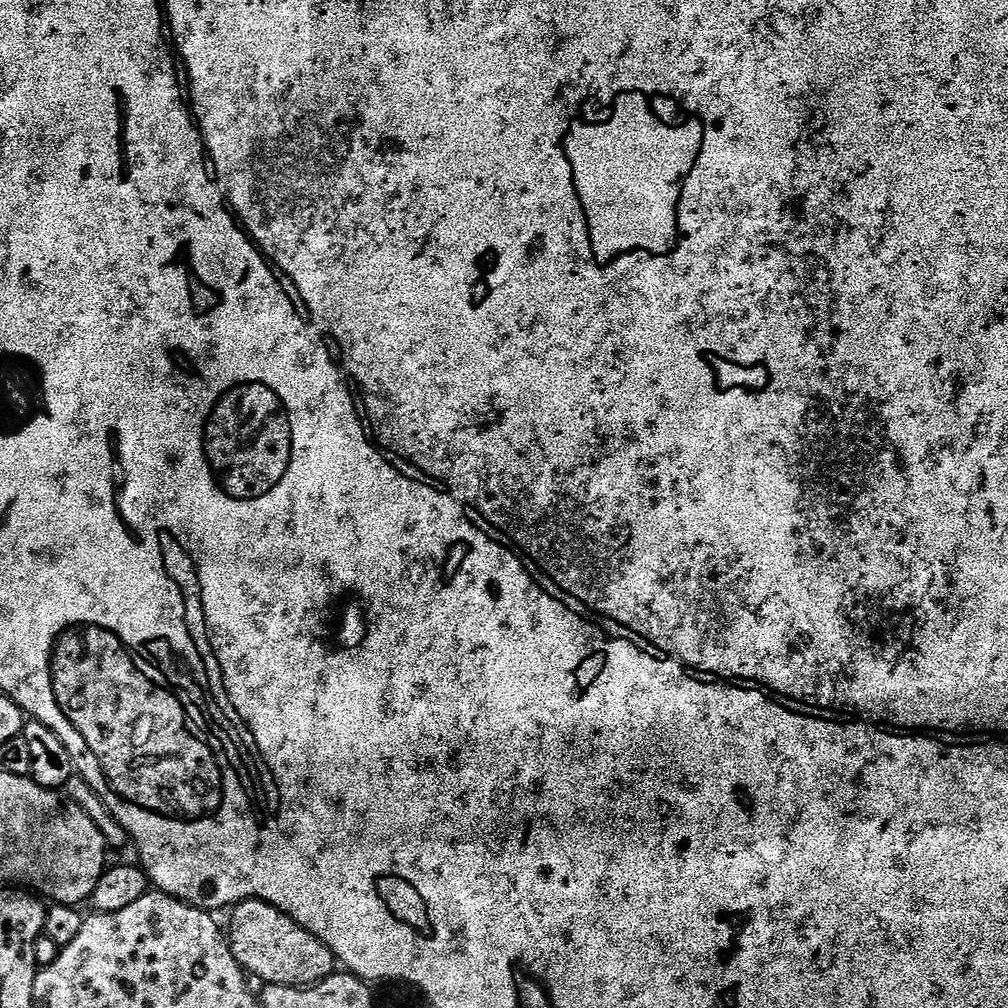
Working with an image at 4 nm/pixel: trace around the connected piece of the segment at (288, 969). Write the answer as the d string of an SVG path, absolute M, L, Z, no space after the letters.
M244 900L230 915L228 928L226 924L228 949L249 977L257 976L265 985L306 988L331 976L337 967L336 955L322 941L266 902Z

